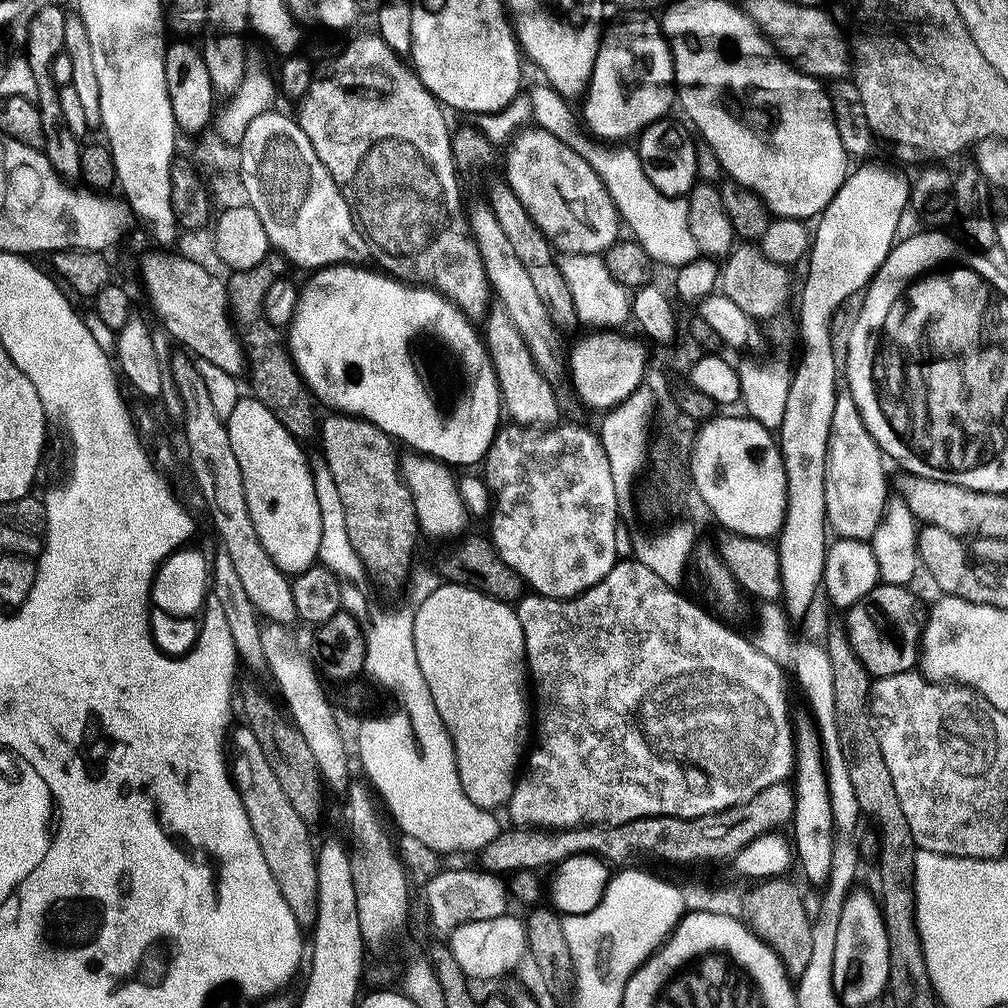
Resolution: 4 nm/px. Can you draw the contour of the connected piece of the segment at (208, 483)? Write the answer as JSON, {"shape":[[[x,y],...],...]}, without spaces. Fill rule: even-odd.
{"shape":[[[186,354],[175,355],[170,362],[170,374],[178,386],[183,400],[188,458],[194,480],[208,506],[212,524],[224,546],[223,553],[234,562],[235,573],[242,581],[247,597],[265,621],[292,626],[297,623],[298,607],[295,606],[293,581],[278,568],[258,538],[247,505],[246,484],[230,442],[227,423],[220,419],[206,390],[199,369]]]}

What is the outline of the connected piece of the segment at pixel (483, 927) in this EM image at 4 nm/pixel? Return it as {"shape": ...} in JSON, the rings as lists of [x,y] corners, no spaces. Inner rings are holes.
{"shape":[[[507,914],[494,921],[476,921],[460,924],[450,935],[450,947],[462,974],[469,982],[500,980],[512,972],[528,956],[528,925]]]}

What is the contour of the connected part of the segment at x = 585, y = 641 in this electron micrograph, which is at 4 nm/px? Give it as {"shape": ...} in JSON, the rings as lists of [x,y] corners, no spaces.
{"shape":[[[631,558],[621,559],[598,586],[572,600],[551,600],[528,594],[520,601],[516,613],[522,622],[528,670],[534,685],[534,743],[508,807],[515,827],[565,831],[567,828],[626,825],[650,817],[693,820],[750,802],[762,794],[762,790],[785,783],[795,773],[798,736],[792,733],[792,704],[788,701],[789,677],[786,672],[760,653],[748,636],[739,636],[715,620],[718,619],[715,615],[710,616],[694,601],[687,600],[682,592]]]}

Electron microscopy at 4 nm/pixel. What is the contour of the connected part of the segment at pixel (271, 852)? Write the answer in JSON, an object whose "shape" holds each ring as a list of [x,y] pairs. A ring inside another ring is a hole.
{"shape":[[[247,726],[238,728],[234,732],[236,757],[231,757],[230,775],[236,789],[240,792],[246,814],[250,814],[250,826],[254,826],[254,834],[258,838],[262,854],[266,858],[266,866],[270,866],[270,874],[274,874],[274,878],[278,882],[278,890],[282,894],[286,906],[290,906],[294,918],[302,926],[315,925],[318,918],[318,874],[320,869],[318,867],[318,848],[315,843],[312,845],[312,836],[308,833],[311,832],[310,826],[305,820],[298,818],[298,810],[294,810],[294,802],[289,789],[283,788],[279,784],[278,778],[274,778],[274,770],[270,770],[270,762],[266,762],[266,754],[262,750],[262,746],[258,746],[258,738],[254,738],[254,734]]]}

